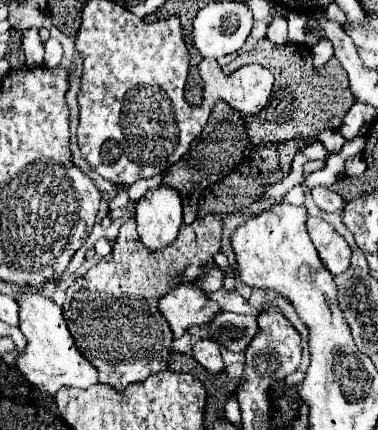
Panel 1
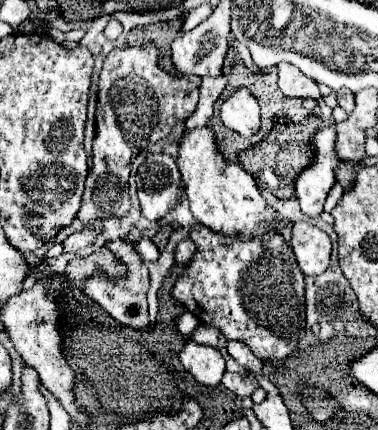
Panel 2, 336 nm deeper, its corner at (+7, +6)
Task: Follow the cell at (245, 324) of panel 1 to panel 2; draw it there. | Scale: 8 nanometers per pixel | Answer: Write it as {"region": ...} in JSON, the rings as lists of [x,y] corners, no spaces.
{"region":[[[198,324],[196,326],[196,332],[192,332],[192,340],[196,344],[206,344],[206,346],[214,346],[218,350],[226,348],[226,336],[218,330],[218,328],[212,328],[208,324]]]}

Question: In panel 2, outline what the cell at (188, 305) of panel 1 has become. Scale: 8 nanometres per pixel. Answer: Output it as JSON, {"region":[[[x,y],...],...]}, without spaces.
{"region":[[[114,240],[114,242],[106,242],[106,246],[128,266],[128,276],[124,280],[112,280],[106,274],[94,274],[92,278],[86,280],[84,284],[84,294],[90,296],[94,302],[98,302],[114,320],[118,320],[124,326],[130,328],[148,328],[150,320],[148,320],[148,302],[146,302],[146,292],[150,288],[150,274],[146,264],[140,260],[140,256],[134,250],[134,244],[124,242],[124,240]]]}

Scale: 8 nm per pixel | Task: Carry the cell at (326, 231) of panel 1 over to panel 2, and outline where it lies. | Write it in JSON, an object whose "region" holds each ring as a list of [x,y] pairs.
{"region":[[[310,222],[292,224],[292,250],[304,274],[322,274],[330,264],[330,236]]]}

